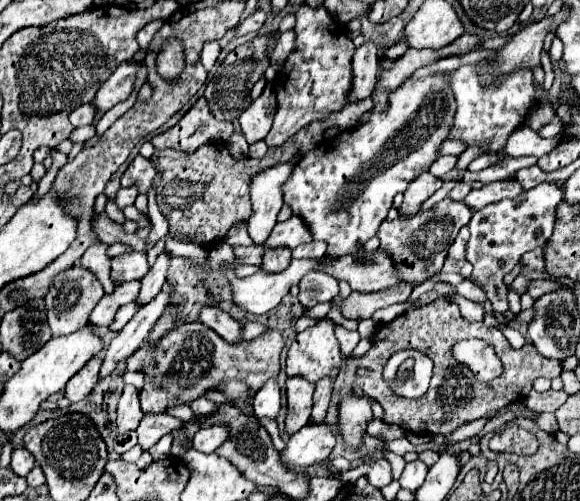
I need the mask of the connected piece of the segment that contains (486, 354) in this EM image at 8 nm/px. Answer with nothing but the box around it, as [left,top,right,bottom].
[452,340,502,382]

